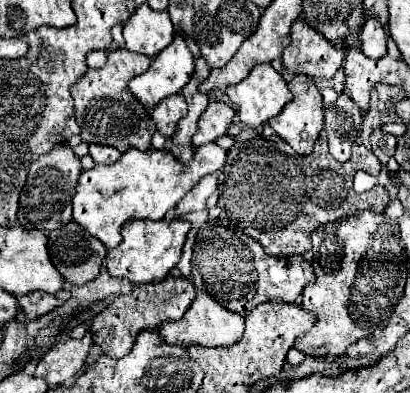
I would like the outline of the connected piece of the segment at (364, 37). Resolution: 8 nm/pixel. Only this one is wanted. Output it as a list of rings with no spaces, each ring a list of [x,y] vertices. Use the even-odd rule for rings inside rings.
[[[370,17],[362,31],[360,31],[360,45],[362,45],[362,51],[368,55],[368,57],[374,57],[374,59],[380,59],[388,53],[386,49],[386,39],[388,39],[388,33],[386,33],[386,27],[378,21],[378,17]]]

